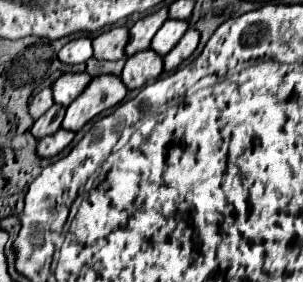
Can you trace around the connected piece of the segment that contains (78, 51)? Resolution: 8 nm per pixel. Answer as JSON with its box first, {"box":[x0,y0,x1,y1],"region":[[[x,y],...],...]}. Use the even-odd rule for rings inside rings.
{"box":[59,36,93,64],"region":[[[89,36],[73,38],[59,50],[59,60],[65,64],[81,64],[91,56],[93,56],[93,48]]]}

